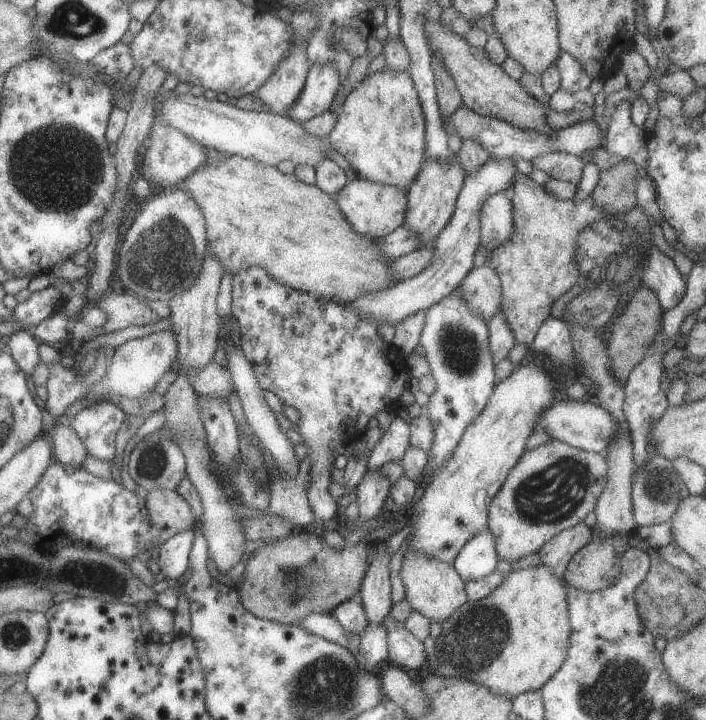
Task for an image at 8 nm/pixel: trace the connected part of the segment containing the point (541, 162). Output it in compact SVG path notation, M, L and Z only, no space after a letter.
M563 151L541 155L531 162L535 169L546 172L552 179L567 181L576 185L582 179L586 164L582 157Z

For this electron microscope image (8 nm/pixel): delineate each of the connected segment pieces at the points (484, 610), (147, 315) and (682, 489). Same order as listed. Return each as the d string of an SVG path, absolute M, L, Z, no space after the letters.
M543 565L510 572L489 596L462 604L442 623L442 634L435 641L438 665L428 666L428 674L469 681L512 700L520 694L542 689L567 658L571 627L565 584L564 579L554 577L552 570Z
M109 291L97 302L97 307L106 312L109 321L106 331L113 333L133 325L154 325L162 320L144 301L130 292L120 295Z
M653 456L650 462L640 468L633 482L631 493L633 501L633 516L638 527L652 527L667 522L675 514L680 502L689 496L689 491L682 478L677 476L673 465L662 456Z

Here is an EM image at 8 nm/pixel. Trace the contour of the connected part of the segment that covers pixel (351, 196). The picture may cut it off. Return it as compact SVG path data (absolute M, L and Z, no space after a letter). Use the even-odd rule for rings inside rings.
M357 178L349 181L339 193L332 195L332 199L338 204L339 210L343 212L344 219L351 224L351 228L368 239L378 239L391 234L405 220L407 192L394 186Z

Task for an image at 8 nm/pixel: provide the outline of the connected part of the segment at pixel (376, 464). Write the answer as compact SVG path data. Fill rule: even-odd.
M395 418L383 438L367 457L366 469L378 469L386 462L400 462L409 448L411 429L409 423L402 418Z

